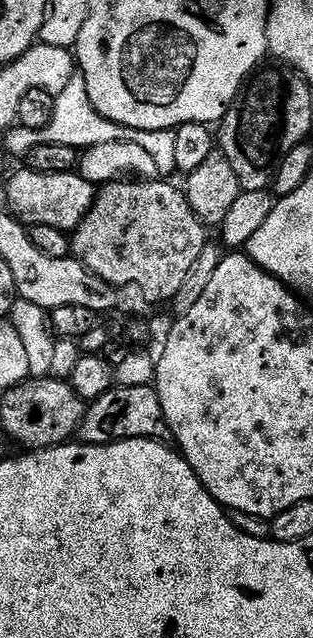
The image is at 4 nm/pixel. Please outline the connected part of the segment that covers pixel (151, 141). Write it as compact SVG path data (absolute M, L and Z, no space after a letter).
M78 72L74 74L71 84L67 84L67 88L63 88L63 92L59 92L53 99L55 104L55 116L51 116L51 124L47 124L47 128L42 130L32 130L26 126L21 126L19 132L21 133L21 142L23 147L28 148L37 145L38 142L43 144L67 144L68 146L75 146L78 148L88 148L91 146L98 146L99 144L115 144L115 140L127 140L131 144L140 144L149 155L155 160L155 168L158 175L169 176L176 171L175 164L175 136L176 130L136 130L135 128L127 128L115 124L111 120L107 120L99 112L95 112L95 108L91 104L91 96L87 96L87 84L85 83L84 74Z

